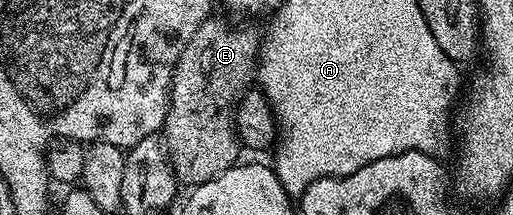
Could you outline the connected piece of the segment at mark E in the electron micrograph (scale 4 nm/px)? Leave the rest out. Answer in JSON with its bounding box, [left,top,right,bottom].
[162,19,262,187]

